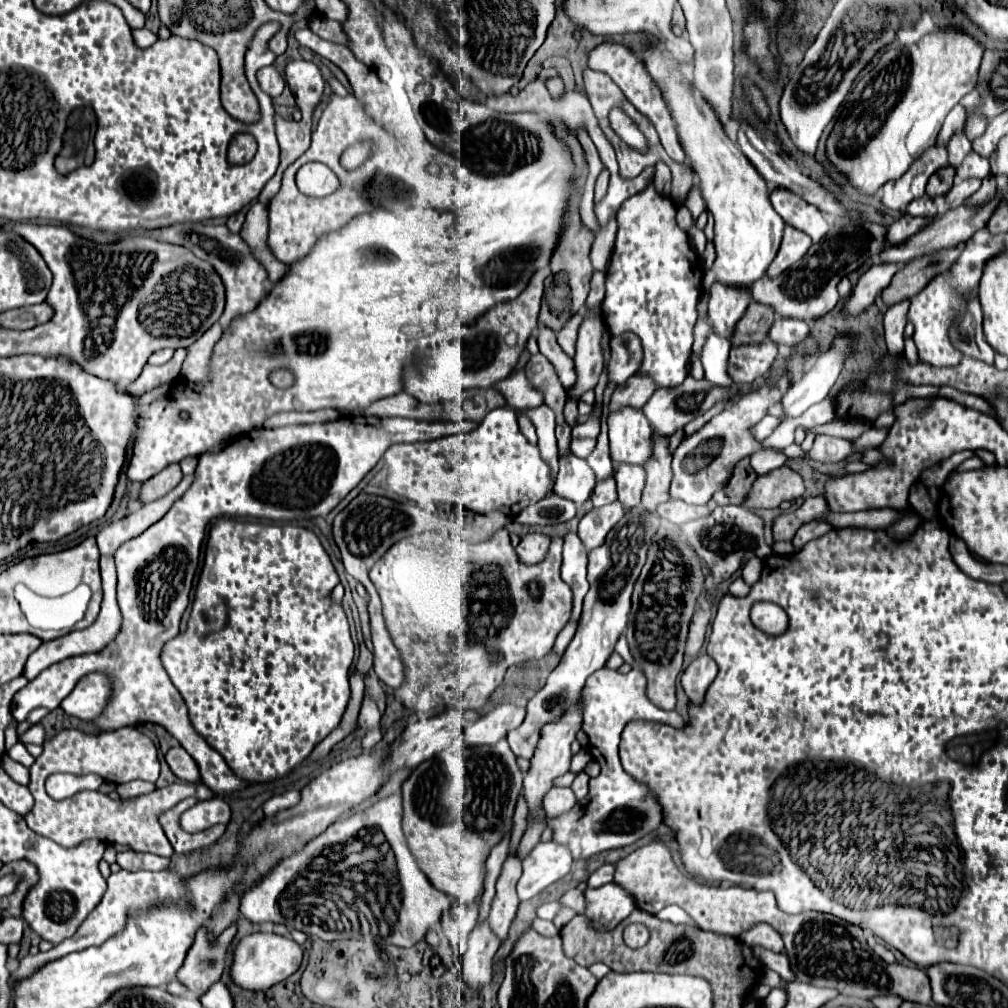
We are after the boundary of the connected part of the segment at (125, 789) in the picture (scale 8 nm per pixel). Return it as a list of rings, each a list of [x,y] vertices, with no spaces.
[[[129,781],[123,785],[117,785],[117,793],[121,799],[133,799],[151,791],[155,791],[155,783],[147,783],[147,781]]]

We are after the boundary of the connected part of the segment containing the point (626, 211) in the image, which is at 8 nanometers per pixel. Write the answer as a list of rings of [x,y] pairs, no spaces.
[[[647,187],[643,193],[633,195],[621,205],[617,213],[617,241],[605,275],[607,293],[601,305],[601,317],[609,335],[617,337],[631,331],[641,339],[643,361],[639,373],[651,377],[657,387],[681,385],[689,375],[693,327],[697,323],[697,303],[701,297],[701,281],[705,273],[701,257],[689,247],[687,233],[681,231],[675,223],[675,211],[677,209],[673,201],[659,195],[653,187]]]

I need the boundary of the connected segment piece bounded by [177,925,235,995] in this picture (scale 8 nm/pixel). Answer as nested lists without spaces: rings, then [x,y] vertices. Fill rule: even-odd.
[[[235,925],[225,929],[213,941],[207,935],[207,927],[201,927],[185,957],[177,979],[193,993],[203,995],[215,981],[221,979],[227,965],[227,951],[235,937]]]

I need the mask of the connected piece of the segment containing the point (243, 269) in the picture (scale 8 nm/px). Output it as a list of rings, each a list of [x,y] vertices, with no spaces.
[[[195,223],[195,225],[171,225],[171,227],[163,227],[157,229],[153,233],[149,233],[151,237],[165,241],[165,243],[175,243],[175,245],[183,245],[189,251],[193,251],[199,259],[211,263],[211,267],[219,273],[223,285],[225,285],[225,295],[227,295],[227,305],[225,311],[219,319],[219,325],[223,329],[229,327],[229,323],[235,317],[247,315],[251,311],[257,309],[257,305],[267,297],[267,269],[261,265],[261,261],[257,261],[253,257],[253,251],[249,249],[249,245],[241,239],[241,235],[231,233],[225,225],[203,225],[203,223]]]

